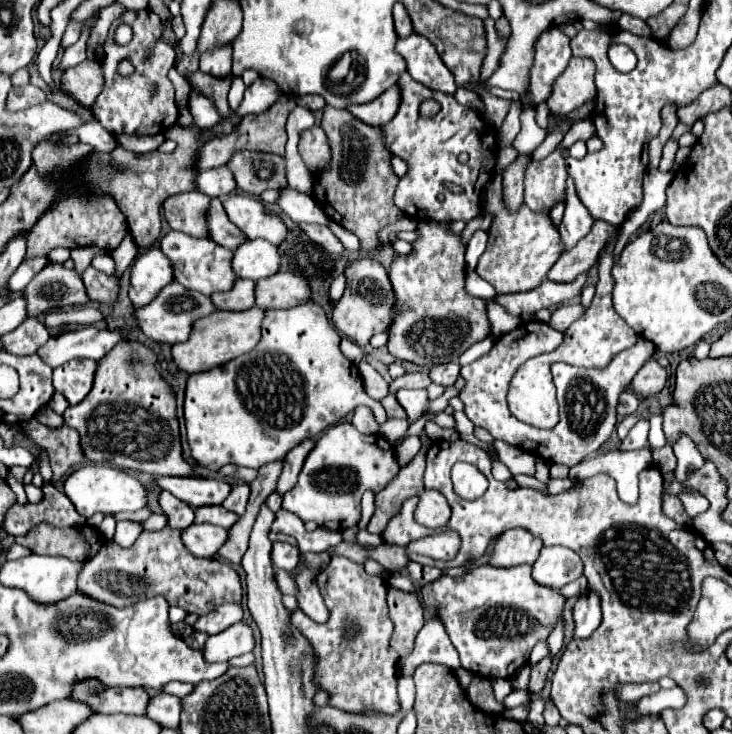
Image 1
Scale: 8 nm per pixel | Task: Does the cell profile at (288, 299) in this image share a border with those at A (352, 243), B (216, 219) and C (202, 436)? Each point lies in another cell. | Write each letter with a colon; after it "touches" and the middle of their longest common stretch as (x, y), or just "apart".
A: apart
B: apart
C: touches (288, 307)

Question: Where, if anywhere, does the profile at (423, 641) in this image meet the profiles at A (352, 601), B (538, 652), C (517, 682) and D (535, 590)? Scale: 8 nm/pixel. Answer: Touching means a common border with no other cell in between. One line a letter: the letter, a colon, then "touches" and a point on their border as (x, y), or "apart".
A: touches (398, 667)
B: apart
C: apart
D: touches (449, 637)

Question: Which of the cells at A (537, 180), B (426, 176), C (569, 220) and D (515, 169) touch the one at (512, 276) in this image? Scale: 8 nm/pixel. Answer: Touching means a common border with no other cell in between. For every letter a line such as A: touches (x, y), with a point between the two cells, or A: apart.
A: touches (532, 210)
B: touches (483, 189)
C: touches (560, 240)
D: touches (502, 200)

